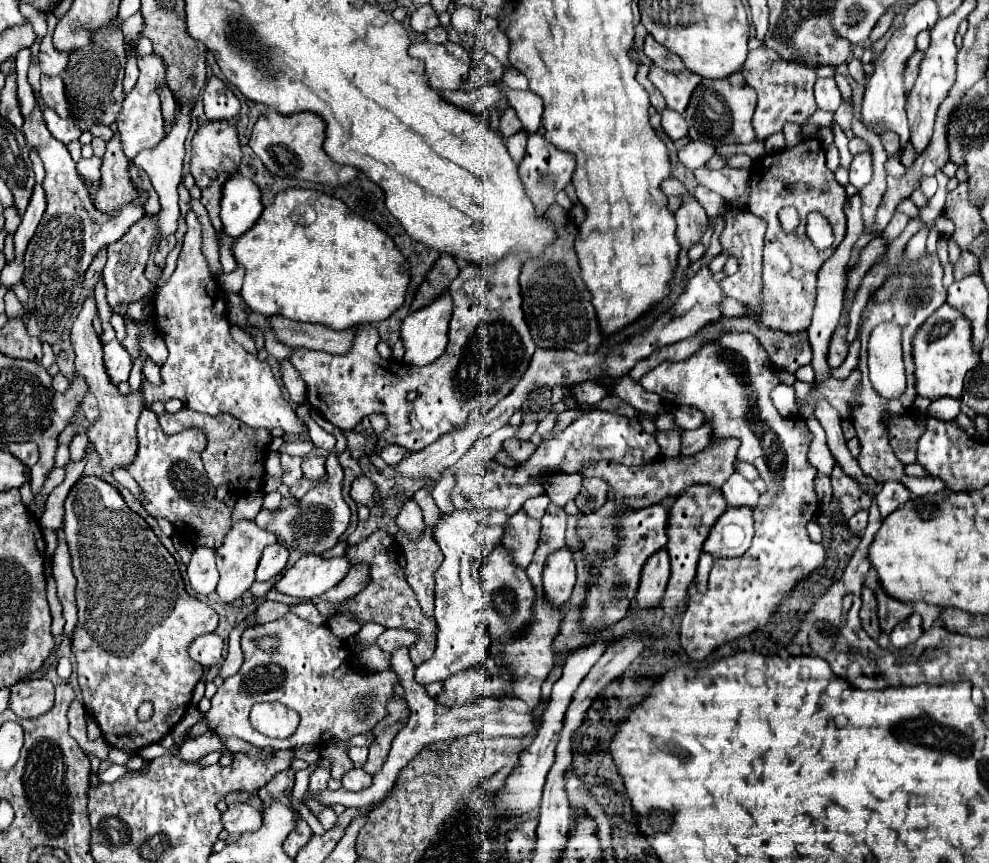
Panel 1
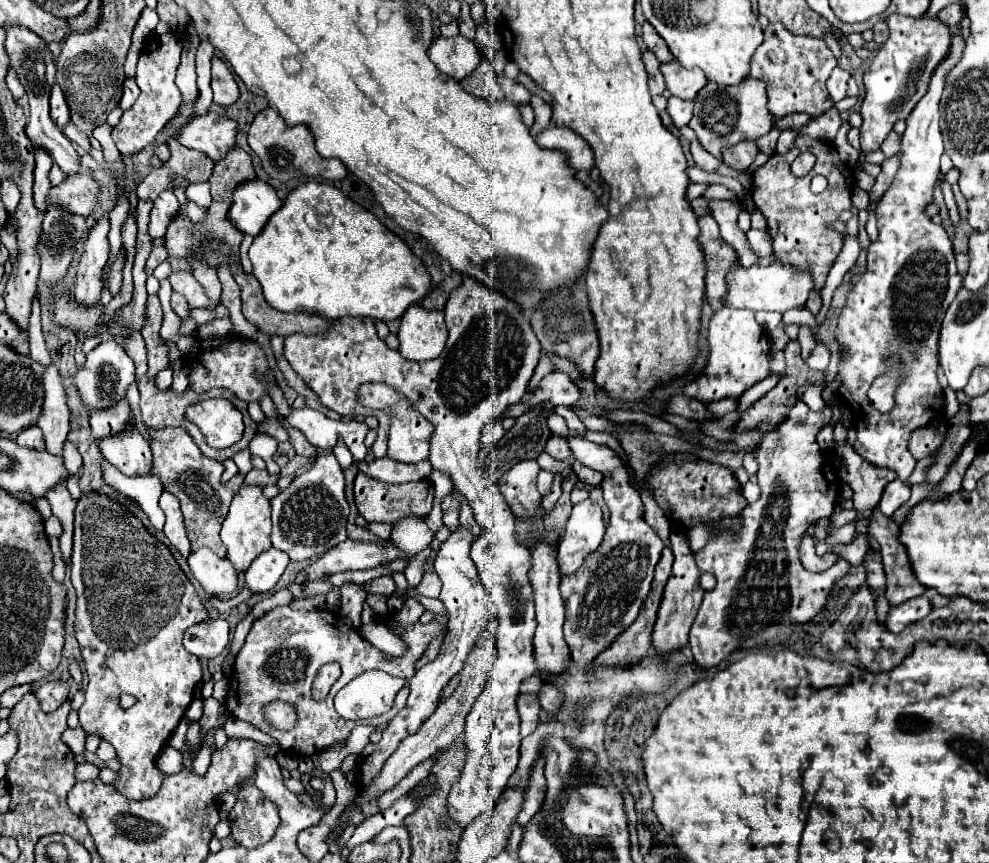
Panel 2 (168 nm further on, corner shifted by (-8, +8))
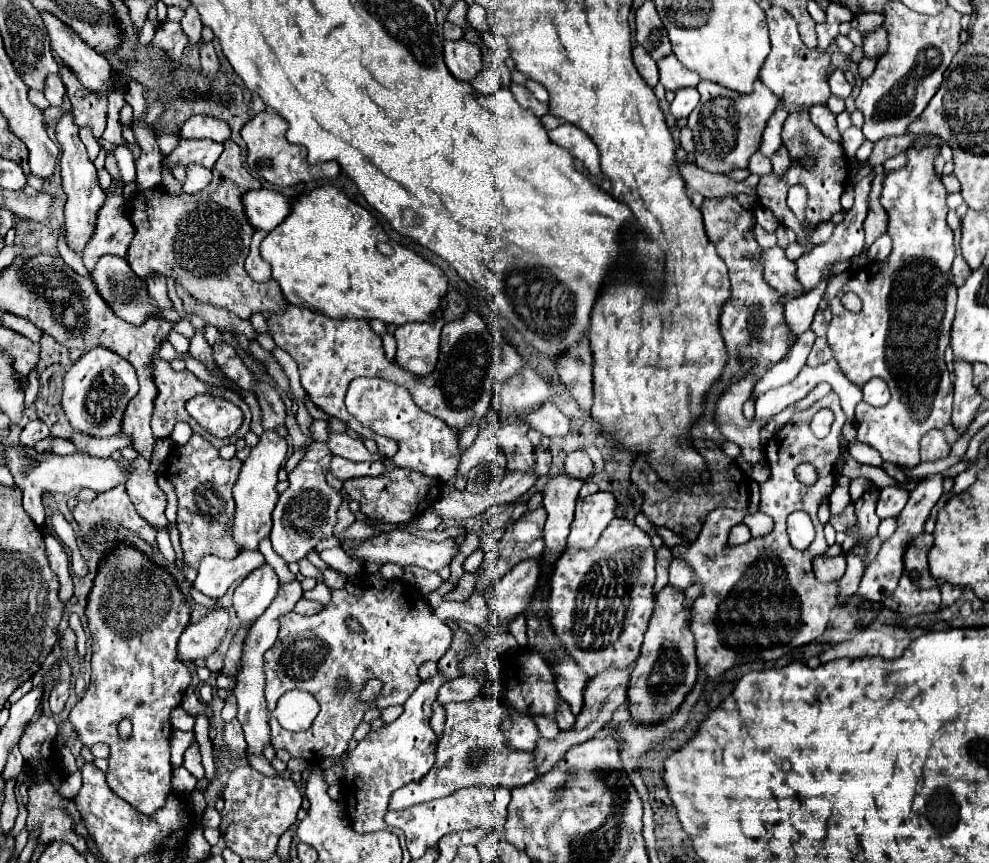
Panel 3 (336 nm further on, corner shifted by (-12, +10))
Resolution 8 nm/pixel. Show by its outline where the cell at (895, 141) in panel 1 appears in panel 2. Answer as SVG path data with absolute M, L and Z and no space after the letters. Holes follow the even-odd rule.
M890 131L880 149L882 149L882 153L884 153L886 157L894 157L896 151L900 151L900 135L898 135L896 131Z

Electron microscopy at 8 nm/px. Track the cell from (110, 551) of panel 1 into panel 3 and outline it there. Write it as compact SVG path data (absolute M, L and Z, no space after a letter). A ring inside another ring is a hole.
M118 543L112 551L104 553L98 565L94 587L88 595L86 619L92 635L92 681L84 691L84 697L72 707L68 719L78 729L80 741L84 745L108 743L110 745L110 769L106 771L106 781L110 789L134 805L140 813L152 815L166 801L172 789L172 765L170 765L170 713L182 703L182 697L192 681L192 671L176 653L180 633L190 623L190 603L186 601L176 579L168 569L150 561L146 553L134 545ZM122 719L132 721L132 737L122 741L118 737L118 723Z

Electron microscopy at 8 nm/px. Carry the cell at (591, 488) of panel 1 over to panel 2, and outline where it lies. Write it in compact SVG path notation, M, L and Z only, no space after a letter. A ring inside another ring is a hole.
M574 461L574 463L572 463L572 469L574 469L574 473L576 473L576 477L578 477L578 481L580 481L582 485L586 485L586 487L598 487L598 485L600 485L602 475L600 475L598 471L582 465L580 461Z

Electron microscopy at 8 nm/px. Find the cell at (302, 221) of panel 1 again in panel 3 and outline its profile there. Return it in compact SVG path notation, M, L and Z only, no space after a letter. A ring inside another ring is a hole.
M334 185L316 187L300 199L292 201L292 209L288 199L278 191L248 191L244 195L244 211L248 223L254 229L262 229L266 233L270 231L268 237L262 241L260 253L262 259L270 263L272 279L280 285L282 295L288 303L308 307L332 319L380 319L392 325L404 325L410 321L434 321L440 317L442 301L448 289L448 281L442 269L422 259L414 251L406 249L404 245L392 241L378 223L378 219L358 203L350 201L342 189L336 189Z

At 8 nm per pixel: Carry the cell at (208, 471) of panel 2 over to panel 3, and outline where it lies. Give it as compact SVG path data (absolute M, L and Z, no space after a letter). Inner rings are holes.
M192 435L186 445L174 447L166 461L166 477L172 481L178 497L178 531L184 551L184 559L190 567L198 567L206 553L234 559L240 547L232 541L232 519L234 519L234 499L232 487L242 469L238 457L222 459L218 449L212 447L200 435Z

